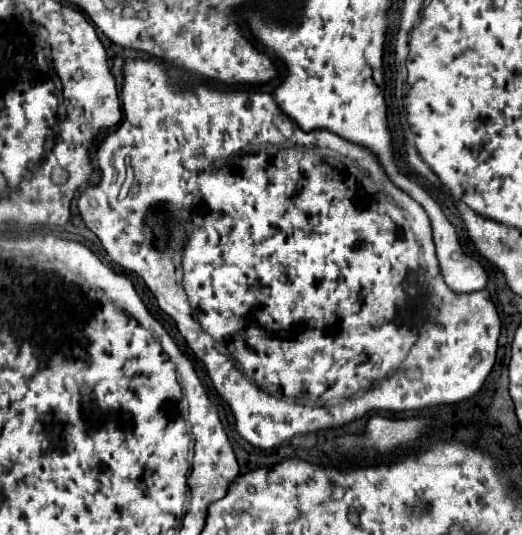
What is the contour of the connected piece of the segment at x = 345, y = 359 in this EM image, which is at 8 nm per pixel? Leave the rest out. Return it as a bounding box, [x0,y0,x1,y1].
[77,59,501,451]

